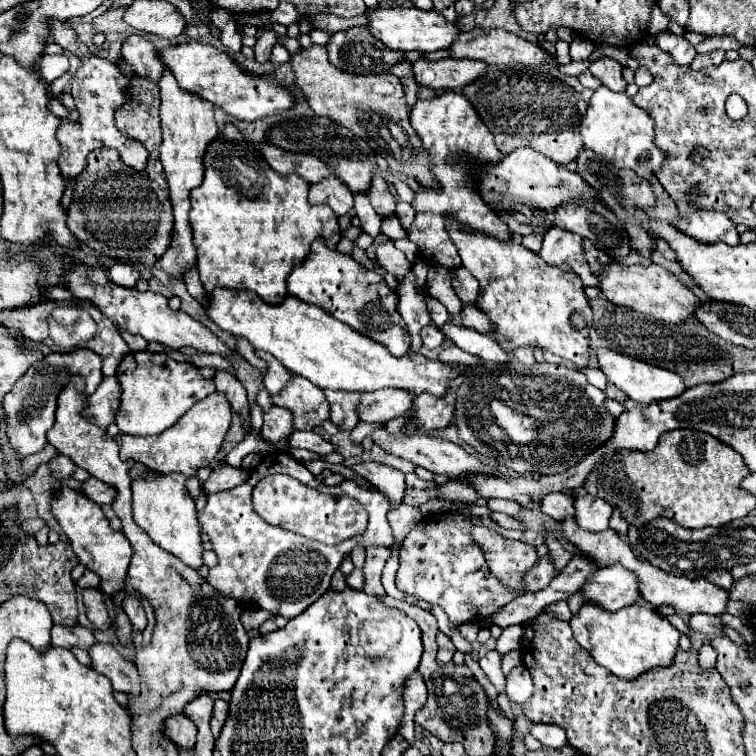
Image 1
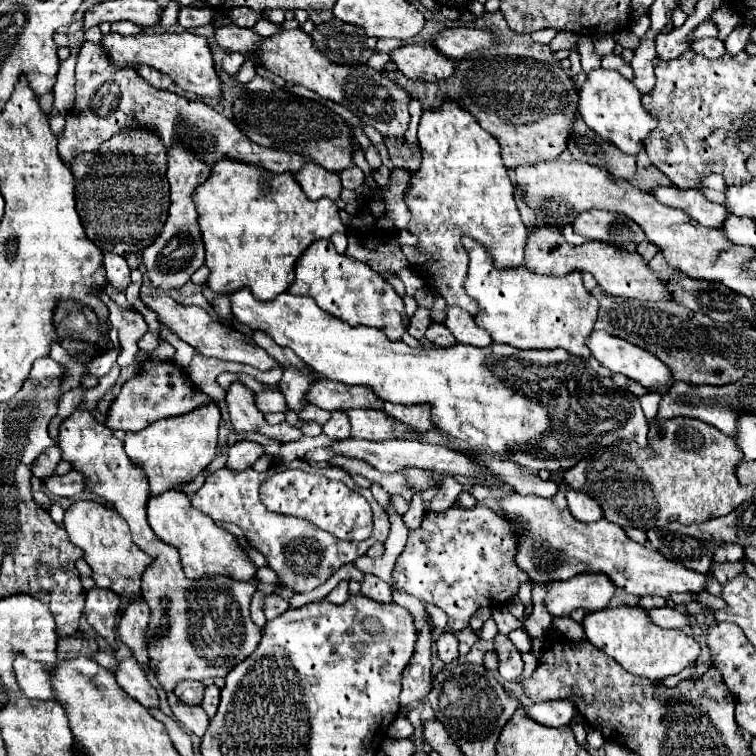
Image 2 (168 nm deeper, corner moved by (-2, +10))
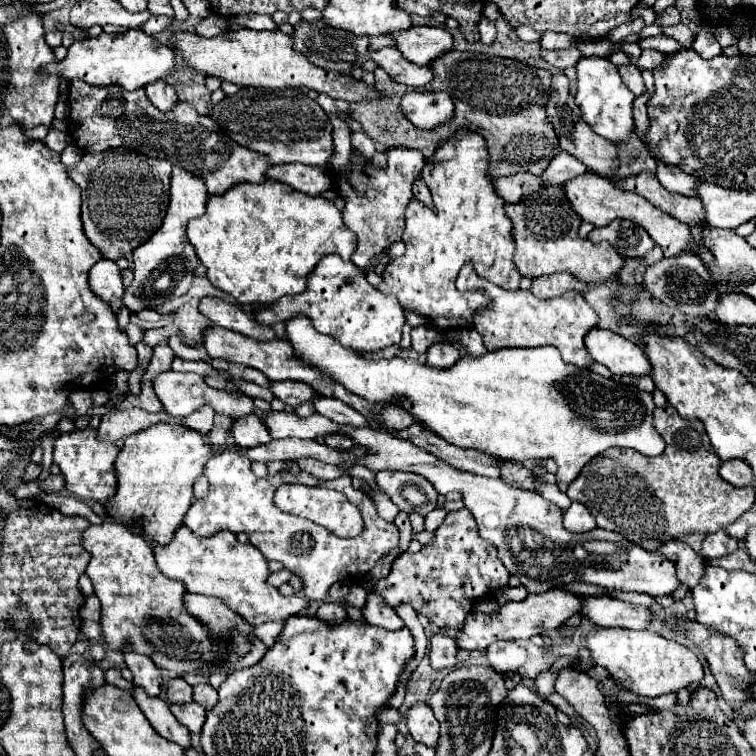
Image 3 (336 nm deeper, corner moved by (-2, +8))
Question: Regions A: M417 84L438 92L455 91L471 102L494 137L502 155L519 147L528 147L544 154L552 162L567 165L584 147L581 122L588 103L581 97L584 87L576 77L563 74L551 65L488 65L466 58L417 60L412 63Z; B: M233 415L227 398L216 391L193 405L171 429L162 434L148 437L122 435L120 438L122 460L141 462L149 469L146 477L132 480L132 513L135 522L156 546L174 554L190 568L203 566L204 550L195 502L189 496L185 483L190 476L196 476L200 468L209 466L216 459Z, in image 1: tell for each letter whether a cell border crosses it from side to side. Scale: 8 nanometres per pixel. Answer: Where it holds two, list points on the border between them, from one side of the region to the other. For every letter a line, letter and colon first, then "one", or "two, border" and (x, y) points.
A: two, border (488, 65), (482, 75), (467, 83), (460, 91)
B: two, border (149, 471), (152, 470), (161, 474), (177, 472), (182, 473), (187, 478)

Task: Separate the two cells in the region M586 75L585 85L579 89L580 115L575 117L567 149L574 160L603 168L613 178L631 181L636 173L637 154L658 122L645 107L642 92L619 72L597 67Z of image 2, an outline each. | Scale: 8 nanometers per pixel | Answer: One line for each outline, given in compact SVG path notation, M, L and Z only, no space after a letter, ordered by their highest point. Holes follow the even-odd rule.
M597 67L589 71L585 85L579 89L579 112L585 124L598 136L617 146L625 154L637 157L644 149L648 134L657 127L655 116L642 101L642 92L632 81L626 80L619 72Z
M580 115L575 117L567 149L574 160L603 168L613 178L631 181L635 176L636 157L625 154L617 146L598 136L585 124Z

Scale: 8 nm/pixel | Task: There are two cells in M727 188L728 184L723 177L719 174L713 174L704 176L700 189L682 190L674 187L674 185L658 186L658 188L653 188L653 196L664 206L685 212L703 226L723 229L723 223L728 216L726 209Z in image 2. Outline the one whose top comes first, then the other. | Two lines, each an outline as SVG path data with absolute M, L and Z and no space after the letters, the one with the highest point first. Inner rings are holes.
M719 174L704 176L701 192L712 202L726 205L728 184Z
M674 185L653 188L653 196L664 206L677 208L703 226L723 229L728 216L726 205L712 202L701 189L682 190Z

